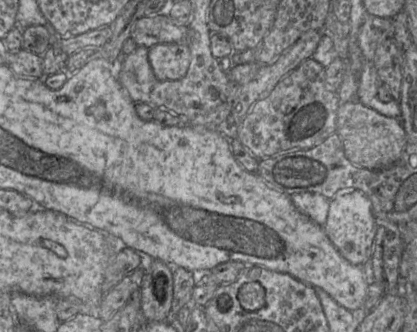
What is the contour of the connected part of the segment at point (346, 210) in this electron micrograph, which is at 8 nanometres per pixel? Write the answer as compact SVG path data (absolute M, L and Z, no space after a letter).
M344 189L330 200L329 212L324 225L325 233L343 258L353 265L363 266L372 256L376 235L376 219L372 203L357 189Z

